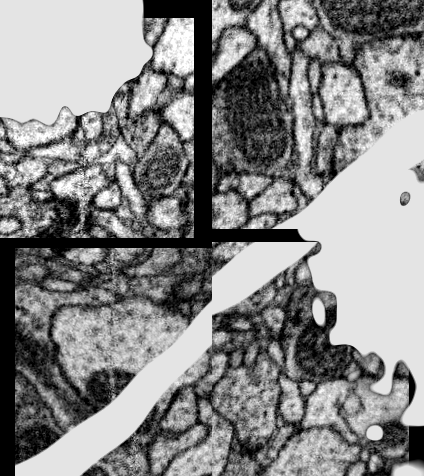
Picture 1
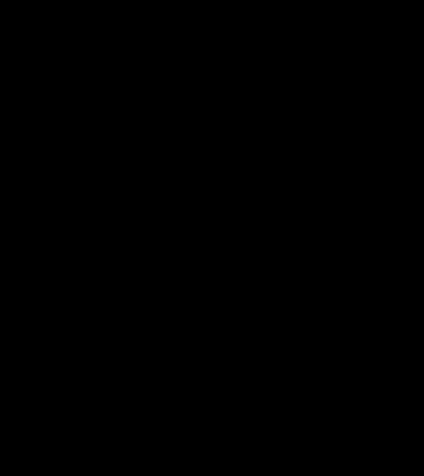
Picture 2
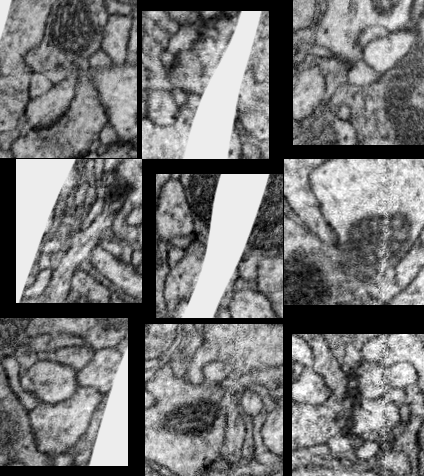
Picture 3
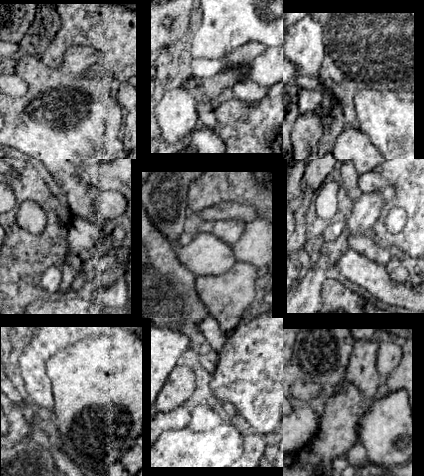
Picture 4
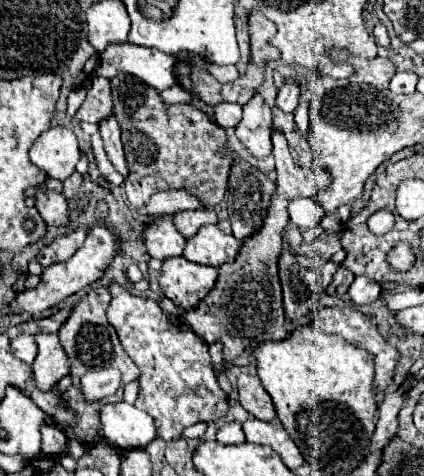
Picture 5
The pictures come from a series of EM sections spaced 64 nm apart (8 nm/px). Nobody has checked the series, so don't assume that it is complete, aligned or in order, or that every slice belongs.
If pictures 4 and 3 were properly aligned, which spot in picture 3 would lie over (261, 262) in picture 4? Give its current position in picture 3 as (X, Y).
(100, 393)

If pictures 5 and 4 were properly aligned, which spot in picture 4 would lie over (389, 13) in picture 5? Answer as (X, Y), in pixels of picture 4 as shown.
(28, 17)

